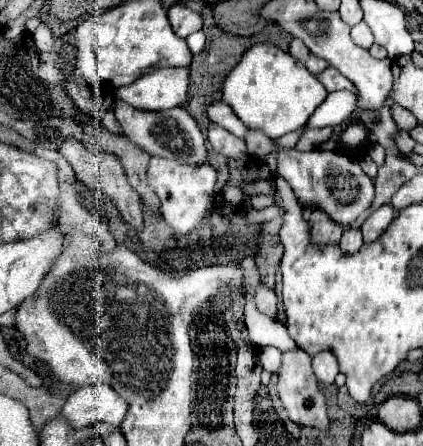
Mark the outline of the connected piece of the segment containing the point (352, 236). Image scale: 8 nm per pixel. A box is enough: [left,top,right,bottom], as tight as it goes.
[341,228,363,254]

